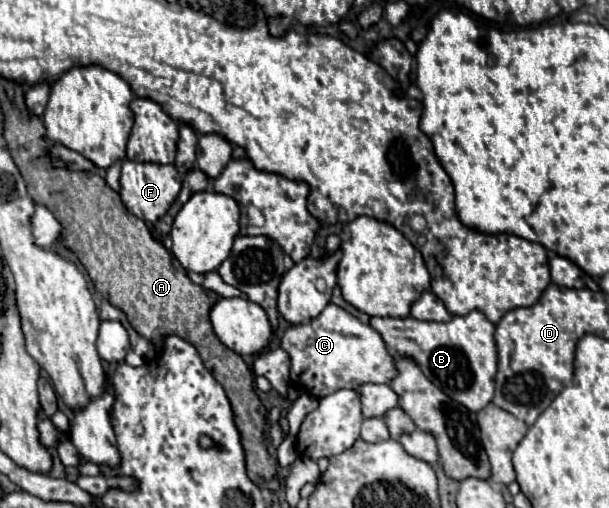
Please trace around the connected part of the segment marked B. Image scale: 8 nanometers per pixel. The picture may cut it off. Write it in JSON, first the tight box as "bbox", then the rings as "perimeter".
{"bbox":[370,310,498,412],"perimeter":[[[478,310],[466,316],[454,316],[450,322],[422,322],[412,316],[408,318],[370,318],[370,326],[382,336],[394,358],[412,358],[424,376],[436,384],[444,394],[460,402],[472,412],[482,410],[494,396],[494,376],[498,370],[498,350],[494,342],[496,326]]]}

